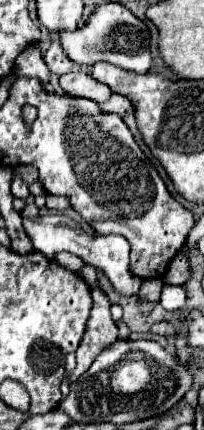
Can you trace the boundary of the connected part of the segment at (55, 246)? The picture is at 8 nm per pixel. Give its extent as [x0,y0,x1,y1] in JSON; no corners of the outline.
[23,213,141,297]

